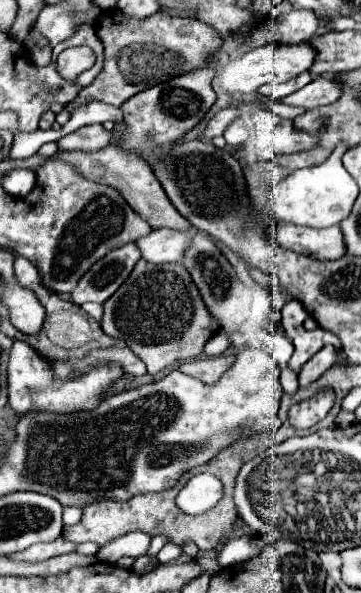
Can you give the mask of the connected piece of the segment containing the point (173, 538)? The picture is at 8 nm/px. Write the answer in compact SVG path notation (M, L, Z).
M179 480L173 488L163 490L163 492L147 492L147 494L139 494L127 502L115 502L115 500L101 500L95 504L89 504L83 508L83 518L75 524L63 530L63 538L67 532L67 540L71 542L95 542L97 546L107 544L111 538L123 536L127 532L133 530L141 530L149 536L157 536L157 534L165 534L169 538L169 542L173 544L187 544L187 542L195 542L199 546L199 550L211 550L215 548L223 536L227 536L231 532L233 526L233 518L219 518L219 516L211 516L209 512L205 512L203 516L187 516L183 514L177 506L175 506L175 496L177 492L185 486L183 480Z

